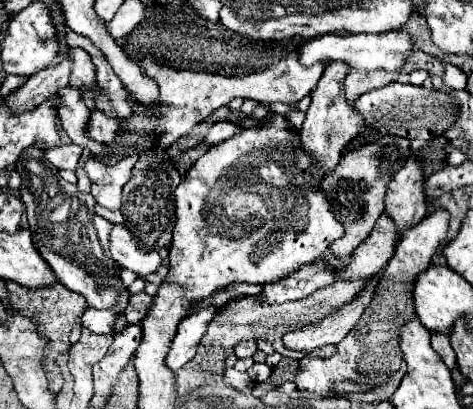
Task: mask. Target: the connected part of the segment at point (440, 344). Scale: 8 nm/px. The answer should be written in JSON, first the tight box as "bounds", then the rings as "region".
{"bounds":[431,336,457,368],"region":[[[431,336],[431,344],[433,344],[433,348],[437,350],[437,354],[441,356],[441,360],[443,360],[449,368],[453,368],[453,366],[457,364],[457,360],[455,360],[455,352],[453,352],[453,348],[451,348],[449,338]]]}

